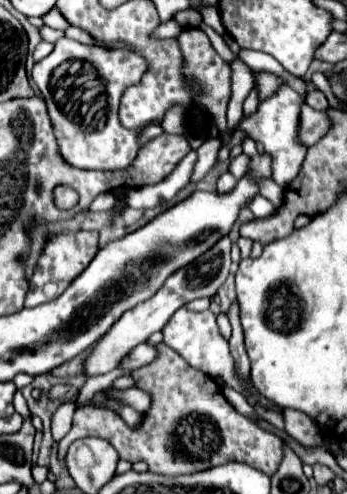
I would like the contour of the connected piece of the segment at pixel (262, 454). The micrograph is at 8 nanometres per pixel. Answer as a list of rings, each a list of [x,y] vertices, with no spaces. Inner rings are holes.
[[[159,344],[157,348],[159,358],[131,374],[137,388],[143,388],[153,396],[153,406],[145,414],[143,424],[137,430],[131,430],[117,412],[81,406],[75,410],[69,434],[59,442],[59,460],[65,460],[69,444],[77,438],[97,436],[113,444],[123,460],[143,460],[149,464],[149,470],[157,474],[179,476],[209,470],[225,462],[243,462],[267,476],[273,476],[283,458],[283,440],[241,416],[227,402],[223,388],[217,386],[211,376],[191,368],[169,346]]]

